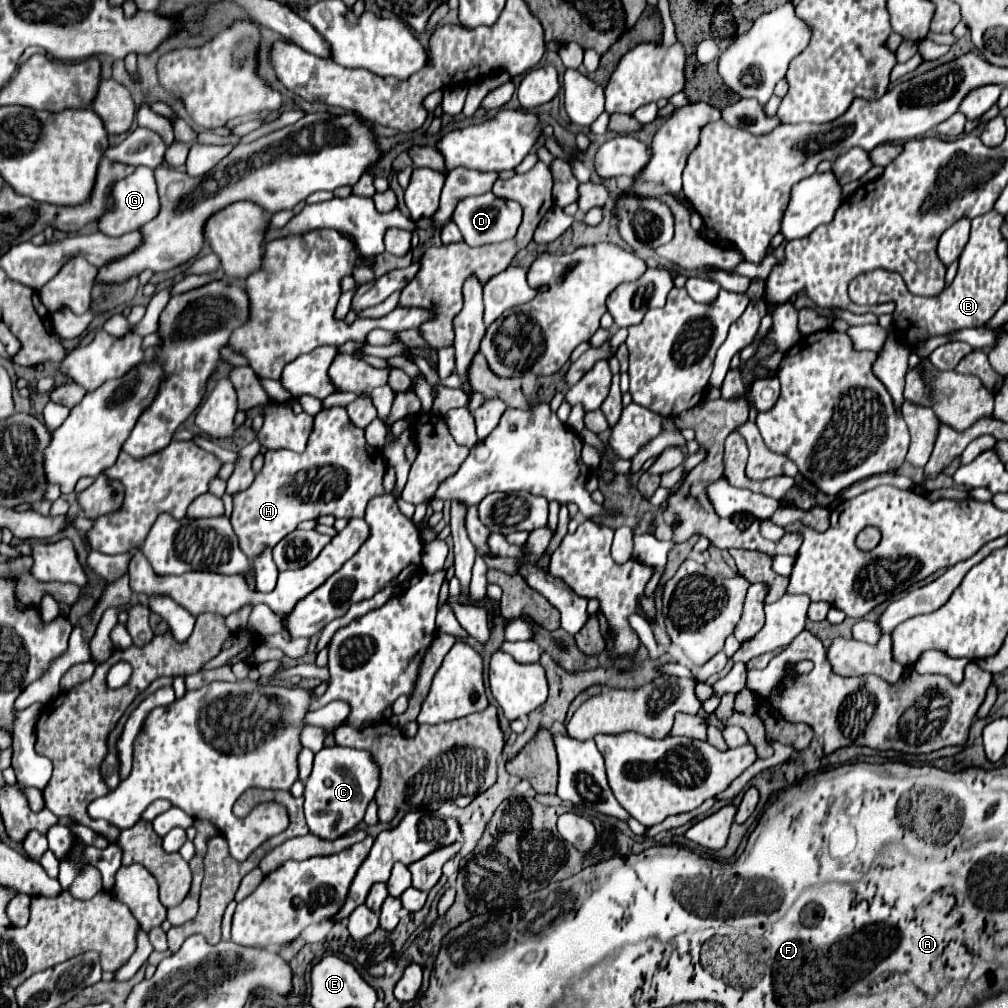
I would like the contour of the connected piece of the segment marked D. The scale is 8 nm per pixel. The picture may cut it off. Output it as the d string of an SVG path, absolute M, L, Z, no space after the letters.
M489 191L479 197L467 197L467 199L459 201L451 219L461 229L461 235L469 247L481 247L481 245L501 243L501 241L513 239L519 225L521 225L521 215L523 215L521 205L517 205L515 201L495 197L493 191Z

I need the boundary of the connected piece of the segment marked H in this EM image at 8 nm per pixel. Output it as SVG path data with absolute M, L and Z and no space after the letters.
M331 407L331 409L317 413L313 433L311 433L307 449L303 453L281 451L281 449L267 451L265 465L255 475L255 481L251 483L251 487L233 495L235 505L233 505L233 513L231 513L231 525L239 537L241 551L247 555L249 563L253 563L261 555L261 549L275 547L285 535L295 531L301 521L317 519L323 515L333 515L337 519L339 517L347 517L347 519L365 517L365 507L367 507L369 499L385 493L383 485L381 485L385 469L387 469L387 463L385 463L381 449L367 445L363 429L359 429L351 423L345 407Z

